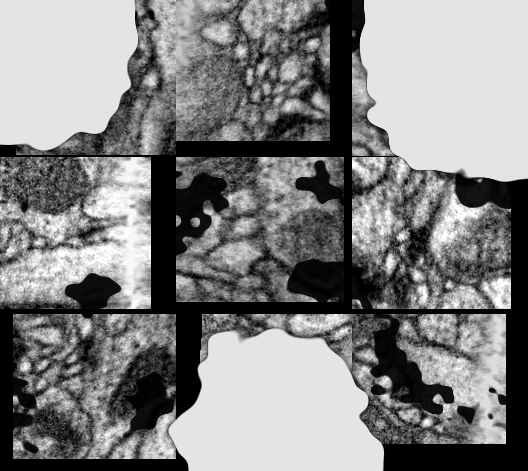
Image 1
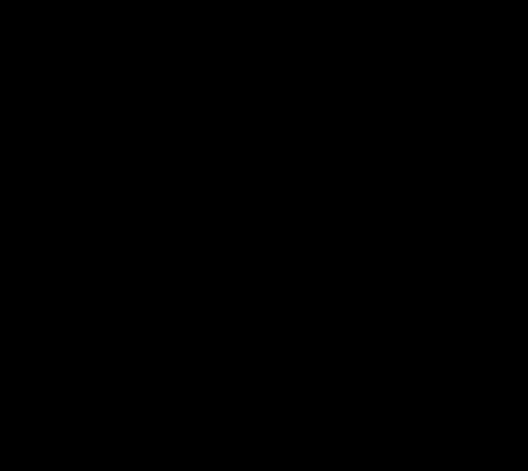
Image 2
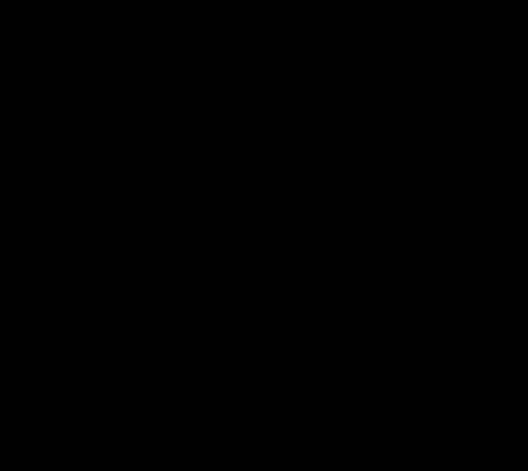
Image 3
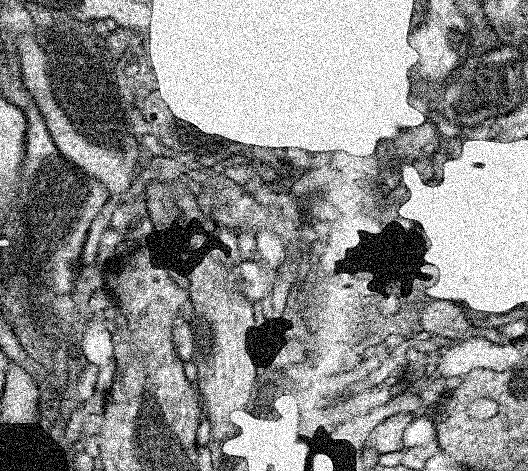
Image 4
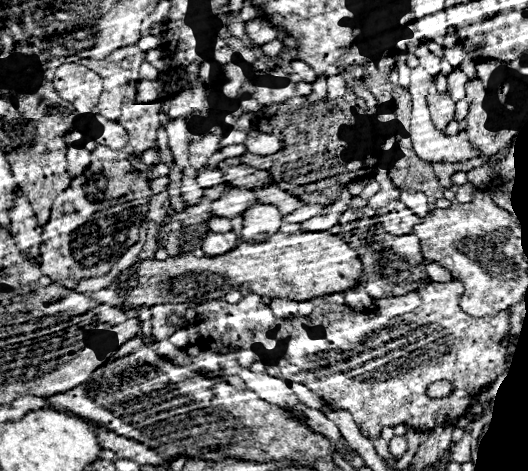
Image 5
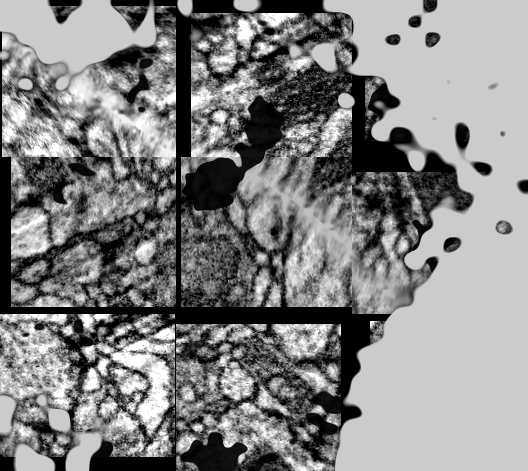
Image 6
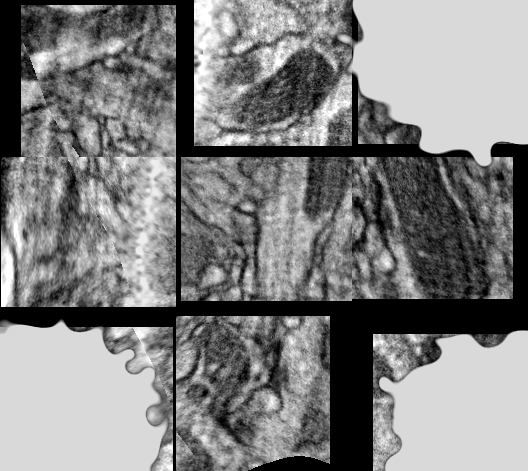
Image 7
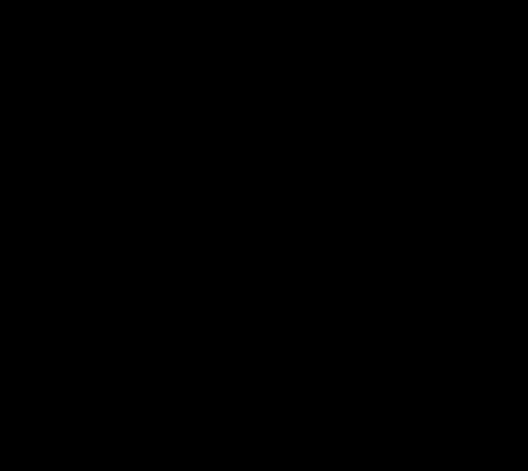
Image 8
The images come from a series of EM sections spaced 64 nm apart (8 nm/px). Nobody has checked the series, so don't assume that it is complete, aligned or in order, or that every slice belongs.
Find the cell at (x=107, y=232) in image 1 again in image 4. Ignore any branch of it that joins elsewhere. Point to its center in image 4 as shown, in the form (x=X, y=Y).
(x=95, y=347)

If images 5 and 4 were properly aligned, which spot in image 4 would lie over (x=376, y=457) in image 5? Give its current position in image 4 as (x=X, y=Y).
(x=69, y=441)

